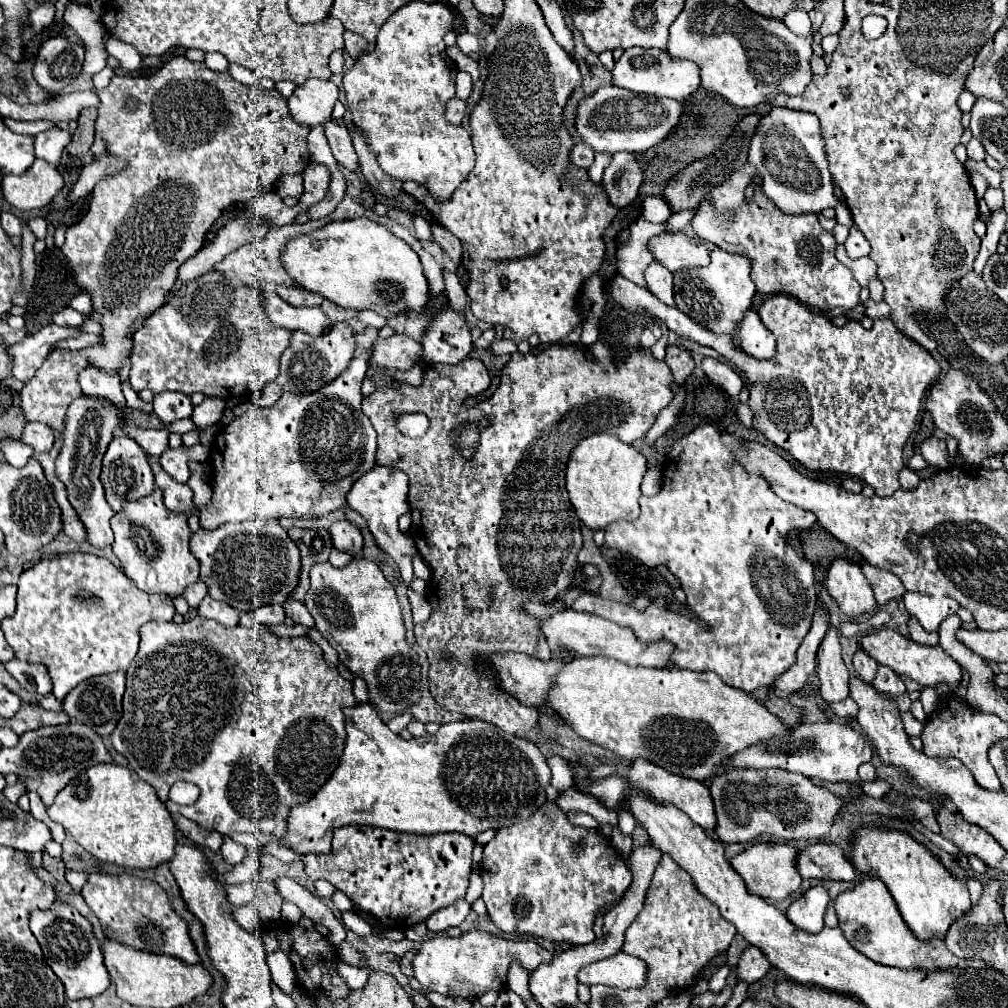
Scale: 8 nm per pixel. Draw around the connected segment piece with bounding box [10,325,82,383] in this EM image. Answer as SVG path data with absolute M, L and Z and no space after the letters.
M46 327L40 329L38 333L26 337L24 341L16 343L14 347L10 347L10 353L16 357L14 359L14 371L12 375L20 381L26 383L26 379L30 379L46 361L46 357L50 355L50 351L54 351L56 343L70 339L70 337L80 337L82 329L80 327Z

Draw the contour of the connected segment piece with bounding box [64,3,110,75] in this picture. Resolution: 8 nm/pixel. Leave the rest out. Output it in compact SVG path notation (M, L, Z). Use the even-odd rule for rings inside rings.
M76 3L66 5L64 21L74 29L74 33L84 41L86 45L86 59L84 59L84 71L88 75L96 75L108 65L108 51L106 41L110 39L104 23L96 13L92 13L88 7L80 7Z

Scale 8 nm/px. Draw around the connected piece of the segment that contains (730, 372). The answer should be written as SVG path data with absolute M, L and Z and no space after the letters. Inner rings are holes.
M706 357L702 361L702 369L718 387L722 387L732 397L732 401L736 405L738 403L738 393L744 387L740 375L730 365L726 365L726 363L718 361L718 359L712 359L712 357Z

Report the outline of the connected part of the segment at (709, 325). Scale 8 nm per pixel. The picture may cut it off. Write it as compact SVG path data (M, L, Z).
M712 249L710 253L710 265L704 269L682 269L674 273L674 299L676 299L676 307L680 311L684 311L688 317L692 317L696 323L704 325L706 329L722 335L728 333L736 339L734 329L736 323L742 319L742 313L752 305L752 297L756 295L756 287L754 281L750 279L750 257L746 255L734 255L734 253L726 253L722 249Z

